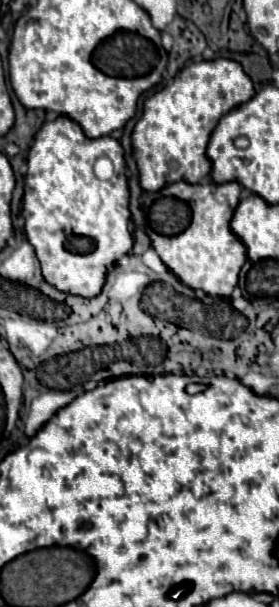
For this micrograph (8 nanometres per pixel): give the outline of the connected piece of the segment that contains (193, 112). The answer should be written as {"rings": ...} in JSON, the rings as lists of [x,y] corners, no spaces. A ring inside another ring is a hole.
{"rings":[[[215,59],[191,63],[177,73],[171,85],[145,99],[143,115],[131,135],[141,189],[159,191],[175,181],[199,183],[211,171],[205,149],[213,129],[225,113],[251,99],[253,93],[253,83],[237,61]]]}

